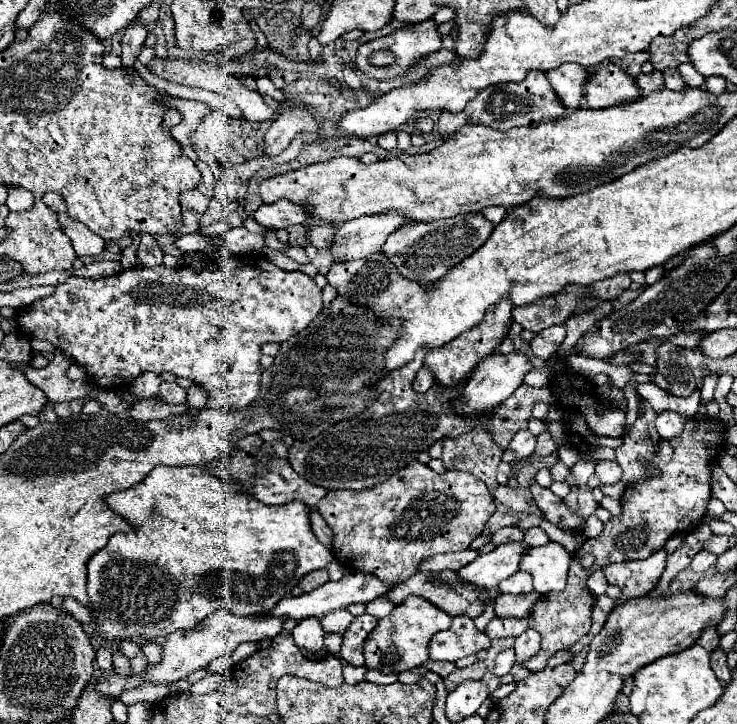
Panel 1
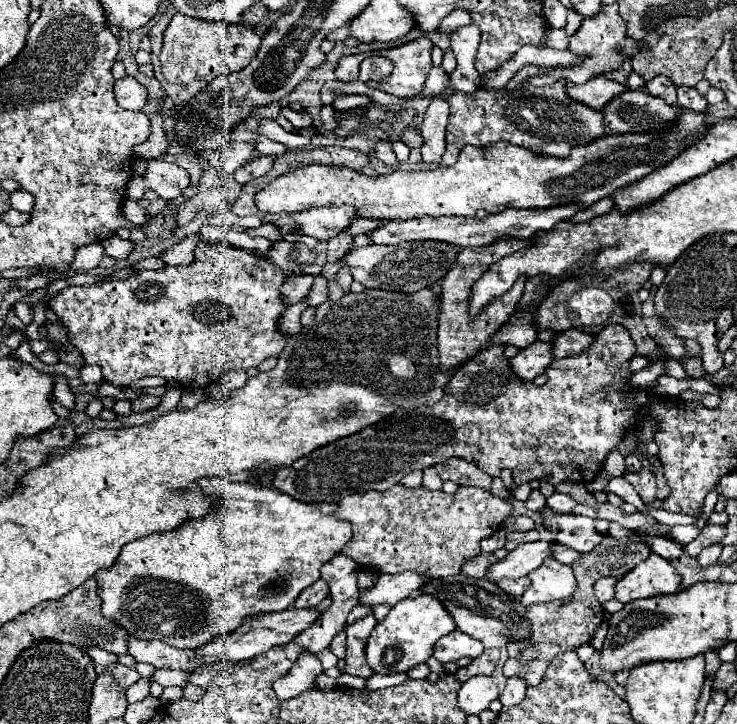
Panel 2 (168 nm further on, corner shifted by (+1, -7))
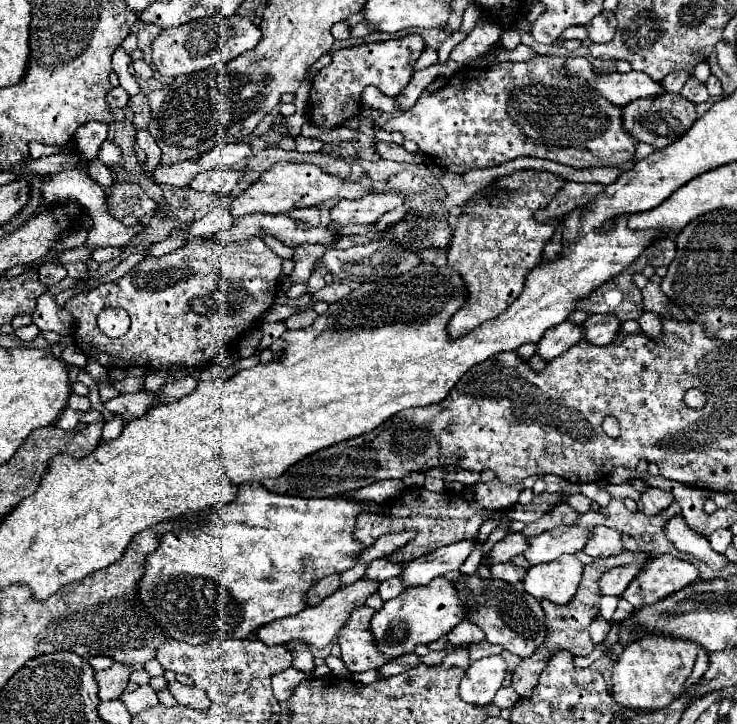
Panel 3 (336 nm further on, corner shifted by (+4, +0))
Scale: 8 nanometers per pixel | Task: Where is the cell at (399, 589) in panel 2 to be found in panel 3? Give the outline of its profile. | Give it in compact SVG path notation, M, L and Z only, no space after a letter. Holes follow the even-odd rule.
M459 541L447 547L439 547L429 555L417 557L413 561L407 563L407 567L403 569L401 577L403 583L407 587L413 585L427 585L429 581L433 581L435 577L449 577L453 573L457 573L461 569L461 565L465 563L465 559L471 555L471 551L477 547L477 541Z

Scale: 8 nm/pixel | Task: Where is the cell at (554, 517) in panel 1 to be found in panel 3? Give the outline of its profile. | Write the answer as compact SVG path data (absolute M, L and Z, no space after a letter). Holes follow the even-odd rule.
M593 527L593 539L585 545L585 553L591 557L611 557L625 551L621 543L621 535L609 527Z

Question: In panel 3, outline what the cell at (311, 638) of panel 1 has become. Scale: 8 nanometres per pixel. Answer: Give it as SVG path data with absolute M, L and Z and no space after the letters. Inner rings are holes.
M285 669L283 673L279 673L277 677L273 677L273 695L275 699L281 703L285 699L289 699L289 695L293 693L293 687L297 687L297 683L309 679L313 675L307 675L307 673L301 673L297 669Z

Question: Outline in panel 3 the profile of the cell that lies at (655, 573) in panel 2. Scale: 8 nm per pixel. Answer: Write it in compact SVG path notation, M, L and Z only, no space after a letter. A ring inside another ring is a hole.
M661 555L647 563L645 571L641 571L641 575L625 589L621 597L639 609L655 605L659 599L665 599L699 579L701 573L693 563L673 555Z

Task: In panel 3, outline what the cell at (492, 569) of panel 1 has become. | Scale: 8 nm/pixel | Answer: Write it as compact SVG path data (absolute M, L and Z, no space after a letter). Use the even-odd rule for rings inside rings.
M559 525L537 537L531 537L529 551L525 553L525 557L529 559L531 565L551 563L557 557L561 557L563 553L573 555L573 553L583 551L583 547L589 539L591 539L591 531L585 527Z

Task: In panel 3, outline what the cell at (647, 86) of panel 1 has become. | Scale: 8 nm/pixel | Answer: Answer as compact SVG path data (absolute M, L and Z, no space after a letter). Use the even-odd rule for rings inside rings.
M675 71L675 73L669 73L669 75L661 81L661 85L665 87L667 93L679 93L681 87L685 85L685 81L687 81L689 77L691 77L691 75L689 75L687 71Z

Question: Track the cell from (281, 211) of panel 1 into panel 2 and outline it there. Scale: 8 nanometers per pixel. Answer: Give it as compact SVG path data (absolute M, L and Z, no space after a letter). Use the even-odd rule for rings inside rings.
M340 206L340 208L308 208L302 212L290 214L296 222L296 234L308 234L316 240L328 240L336 234L340 234L352 220L354 210L352 206Z

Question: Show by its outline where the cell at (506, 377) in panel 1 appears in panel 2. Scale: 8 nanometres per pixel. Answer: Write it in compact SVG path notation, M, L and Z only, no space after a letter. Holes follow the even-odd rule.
M534 342L528 348L522 348L514 358L508 360L510 368L522 382L532 382L538 374L544 372L544 368L552 362L550 346L548 342Z

